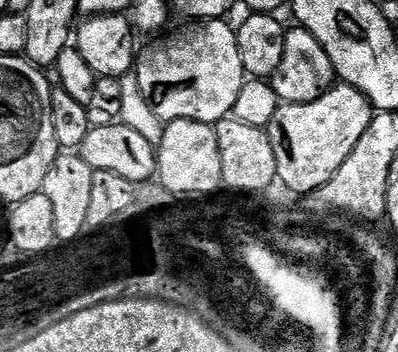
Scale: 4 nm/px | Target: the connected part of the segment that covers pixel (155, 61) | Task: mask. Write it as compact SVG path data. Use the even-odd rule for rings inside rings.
M226 18L192 22L190 25L187 25L191 27L183 27L180 31L173 32L172 35L164 34L162 37L159 37L164 37L164 39L159 39L156 43L149 44L144 51L142 48L142 50L138 52L133 72L137 77L137 81L140 85L140 91L144 95L145 101L148 102L148 105L153 109L153 113L155 113L164 124L172 123L178 119L188 119L189 121L210 123L214 125L220 123L222 119L228 118L228 116L234 112L235 106L237 105L237 93L241 93L241 89L243 88L245 82L245 72L243 66L241 65L241 49L237 49L237 37L235 36L236 28L234 26L230 27L227 22L228 20Z

